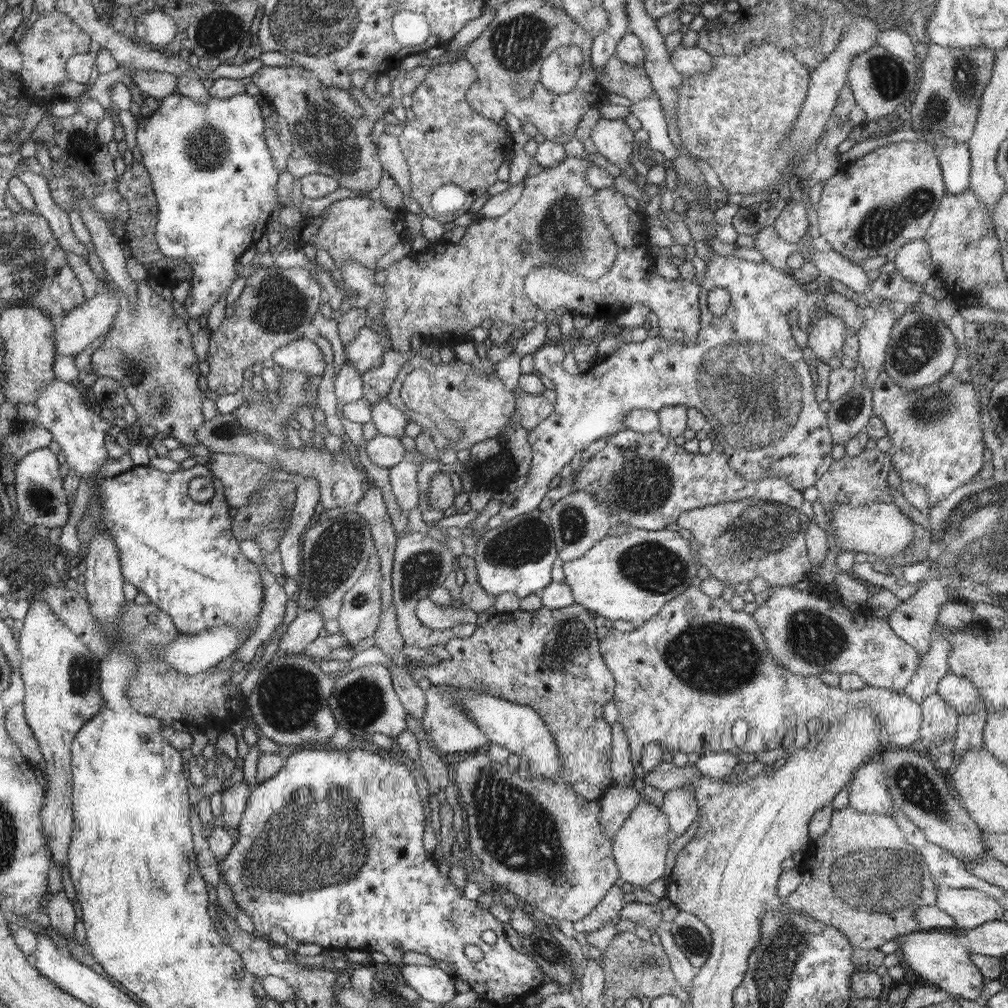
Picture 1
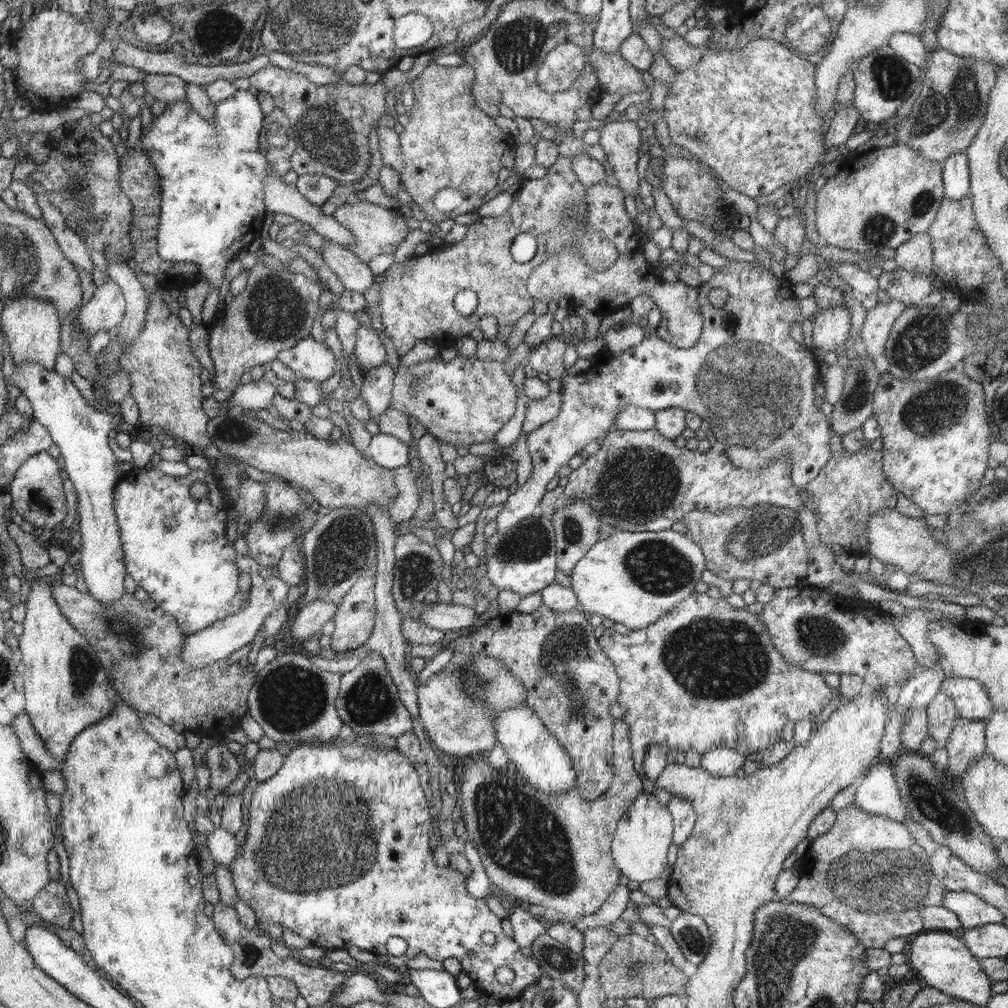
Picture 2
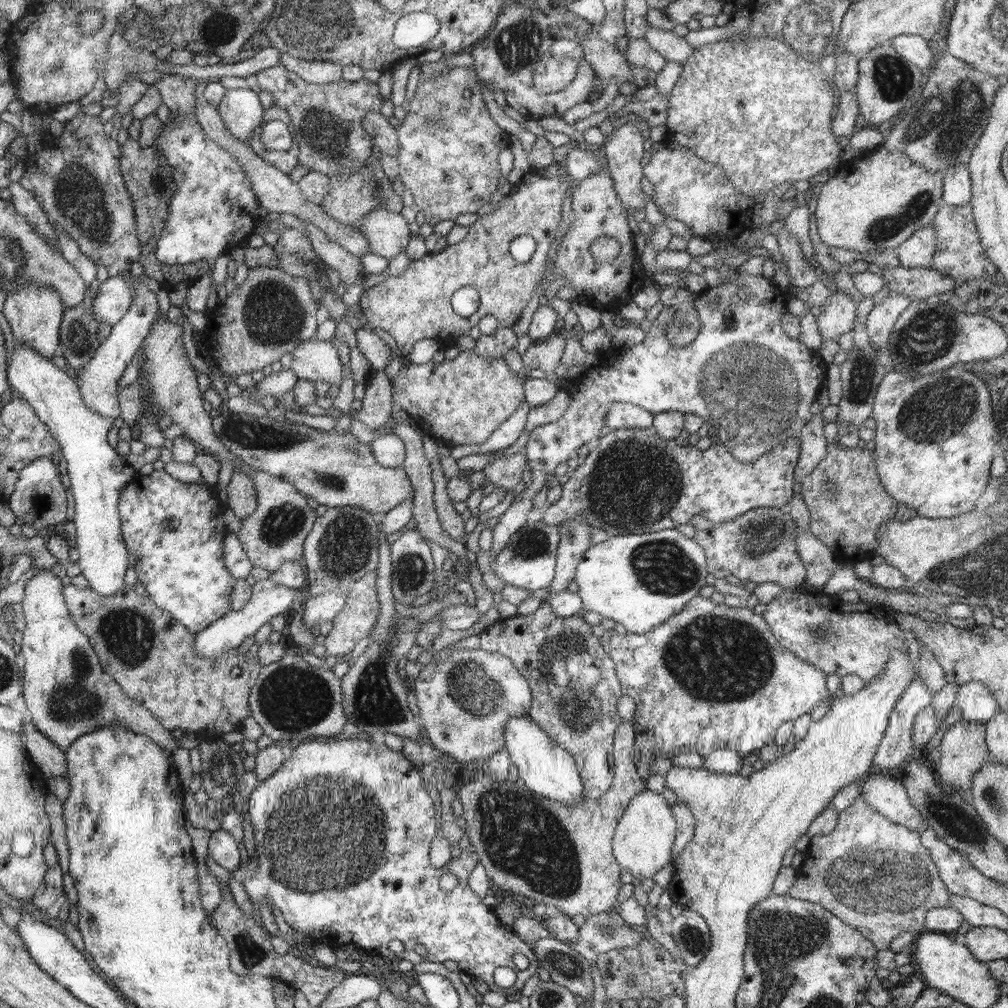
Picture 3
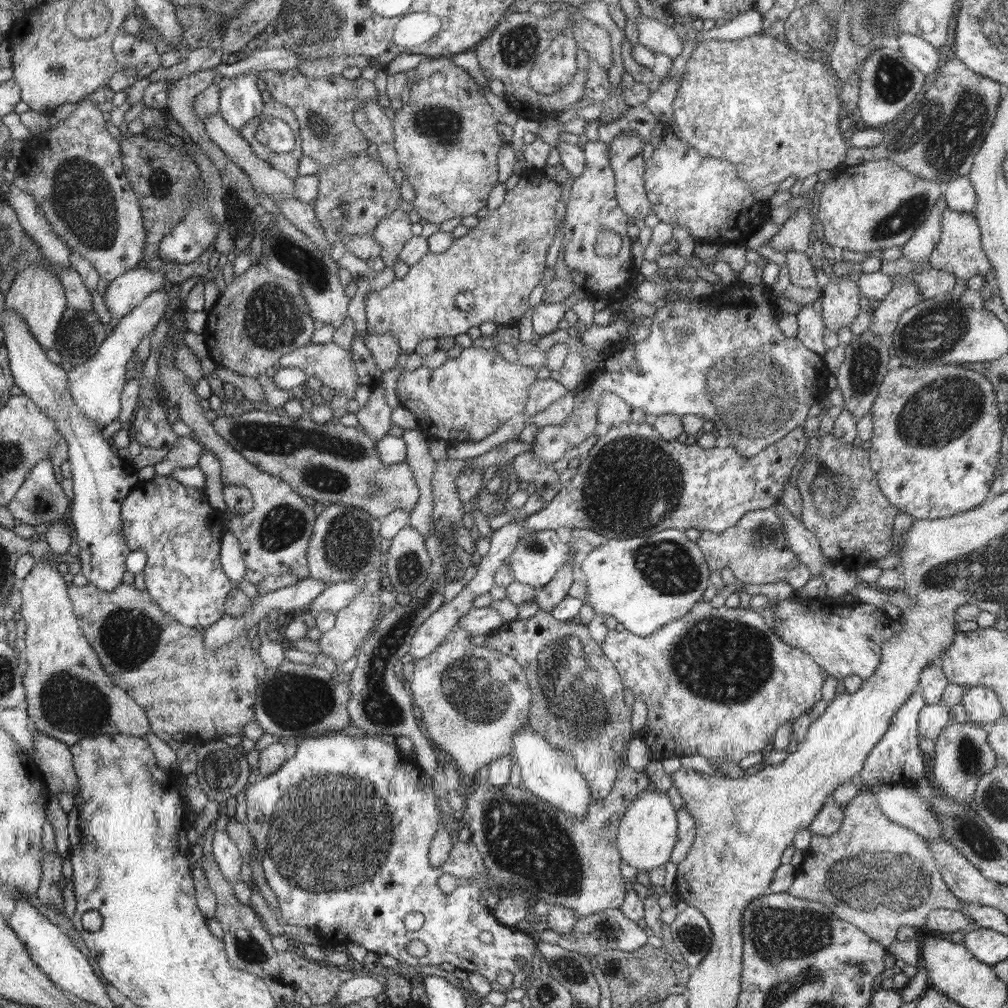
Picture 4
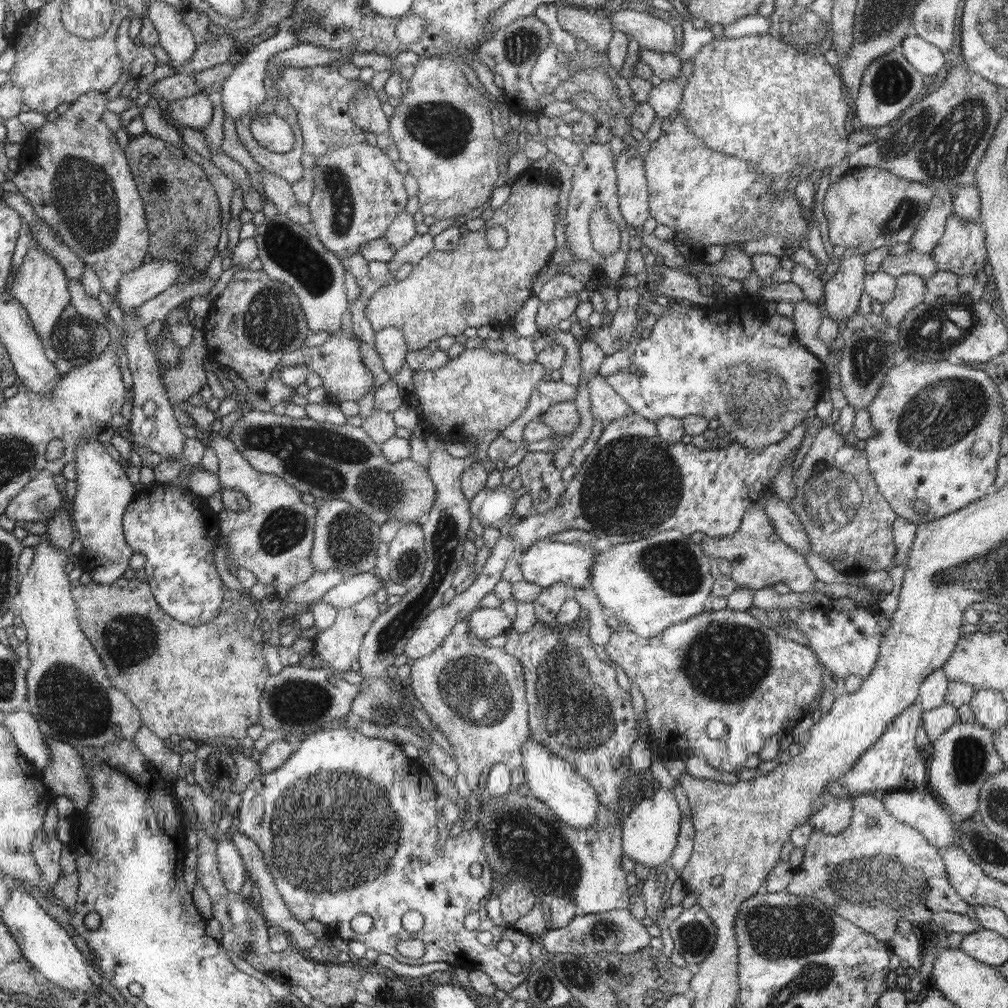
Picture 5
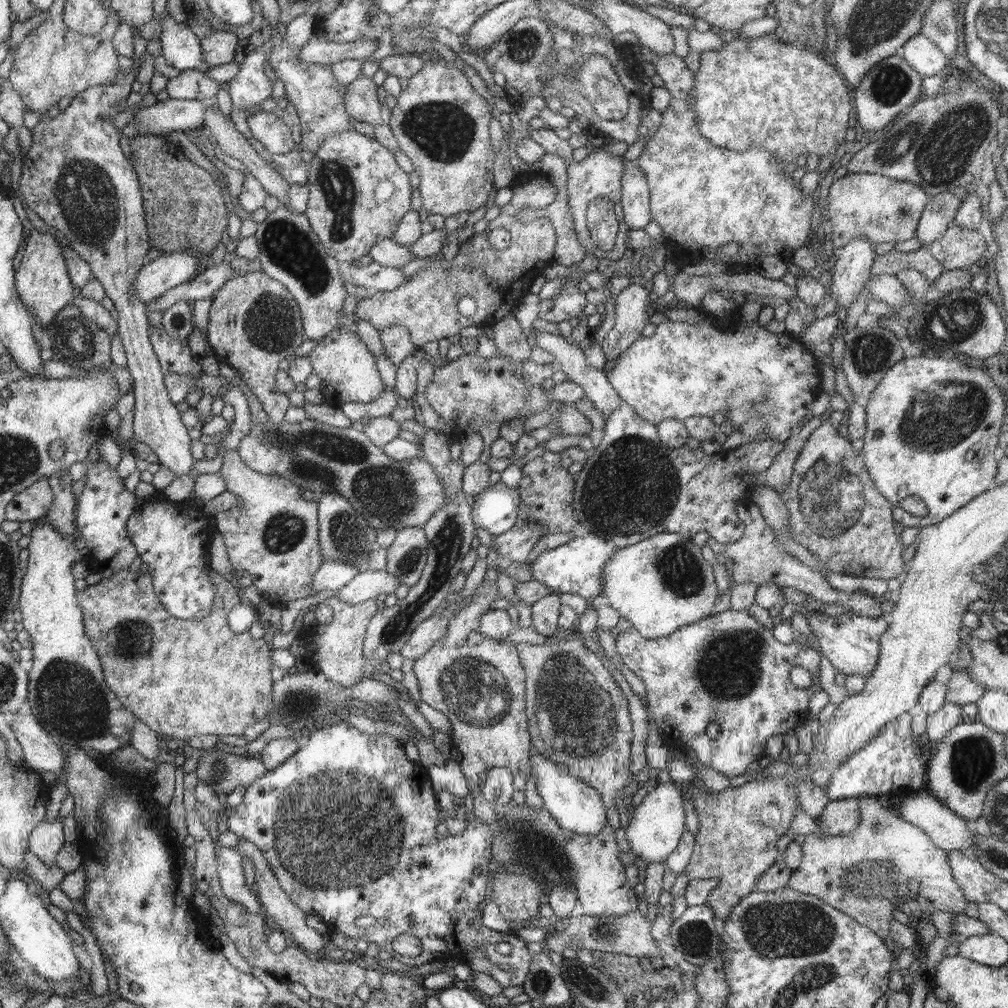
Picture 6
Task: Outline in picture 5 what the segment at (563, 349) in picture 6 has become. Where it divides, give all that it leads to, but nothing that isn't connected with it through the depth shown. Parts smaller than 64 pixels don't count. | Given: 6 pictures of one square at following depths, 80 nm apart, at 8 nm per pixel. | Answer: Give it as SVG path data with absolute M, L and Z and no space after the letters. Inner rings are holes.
M600 373L591 376L588 383L592 414L600 420L603 429L612 421L626 417L633 410L630 405L607 382Z

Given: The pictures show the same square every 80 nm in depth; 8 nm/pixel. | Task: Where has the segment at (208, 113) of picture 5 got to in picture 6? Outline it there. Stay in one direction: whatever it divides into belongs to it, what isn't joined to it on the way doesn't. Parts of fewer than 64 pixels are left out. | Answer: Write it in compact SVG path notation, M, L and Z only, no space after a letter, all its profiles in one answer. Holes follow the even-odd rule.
M169 98L135 114L141 134L164 136L174 131L203 129L206 102Z

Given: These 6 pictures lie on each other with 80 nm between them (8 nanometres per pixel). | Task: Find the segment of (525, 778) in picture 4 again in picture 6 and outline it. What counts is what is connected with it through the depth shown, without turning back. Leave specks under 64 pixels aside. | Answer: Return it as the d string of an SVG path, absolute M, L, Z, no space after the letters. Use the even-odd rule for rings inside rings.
M542 754L532 756L532 775L536 781L536 791L545 810L558 822L560 828L570 834L599 835L607 827L608 805L602 798L602 794L596 788L592 788L578 777L572 776L564 765L554 764Z

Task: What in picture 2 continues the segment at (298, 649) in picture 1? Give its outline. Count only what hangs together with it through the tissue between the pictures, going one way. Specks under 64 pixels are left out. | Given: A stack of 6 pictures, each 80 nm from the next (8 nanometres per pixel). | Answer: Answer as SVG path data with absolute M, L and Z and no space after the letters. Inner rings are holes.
M315 600L310 604L300 606L296 618L291 625L292 646L296 642L296 646L307 638L316 637L316 634L322 630L322 627L336 614L338 604L333 602L324 602L323 600Z

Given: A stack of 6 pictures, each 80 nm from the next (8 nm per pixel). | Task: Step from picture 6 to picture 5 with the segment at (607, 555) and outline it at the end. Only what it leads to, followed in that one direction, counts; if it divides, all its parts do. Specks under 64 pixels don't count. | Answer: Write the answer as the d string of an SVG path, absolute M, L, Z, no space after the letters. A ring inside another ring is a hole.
M549 537L536 540L532 548L521 554L520 570L524 581L537 584L542 588L551 587L560 581L566 581L572 589L586 588L591 584L591 566L597 554L600 554L592 544L564 544Z

